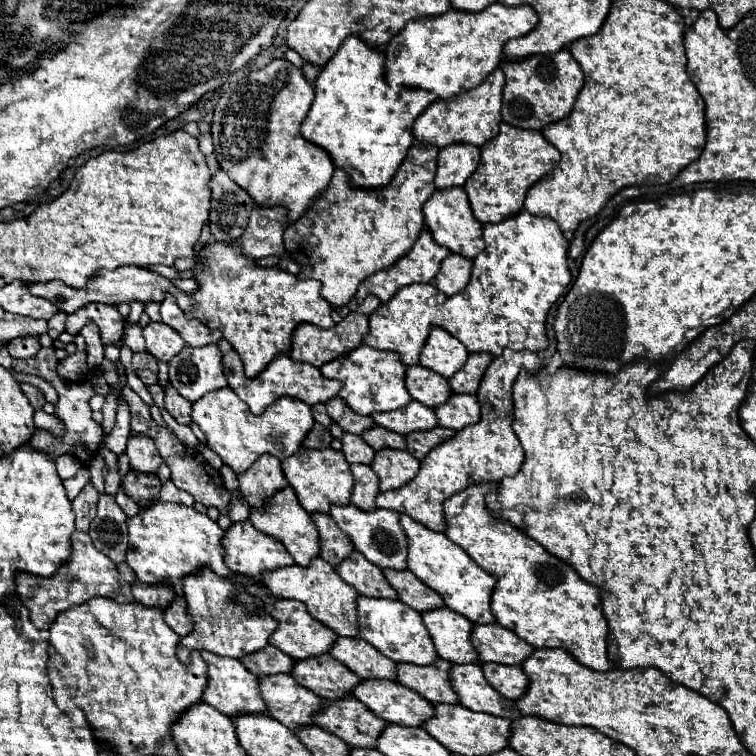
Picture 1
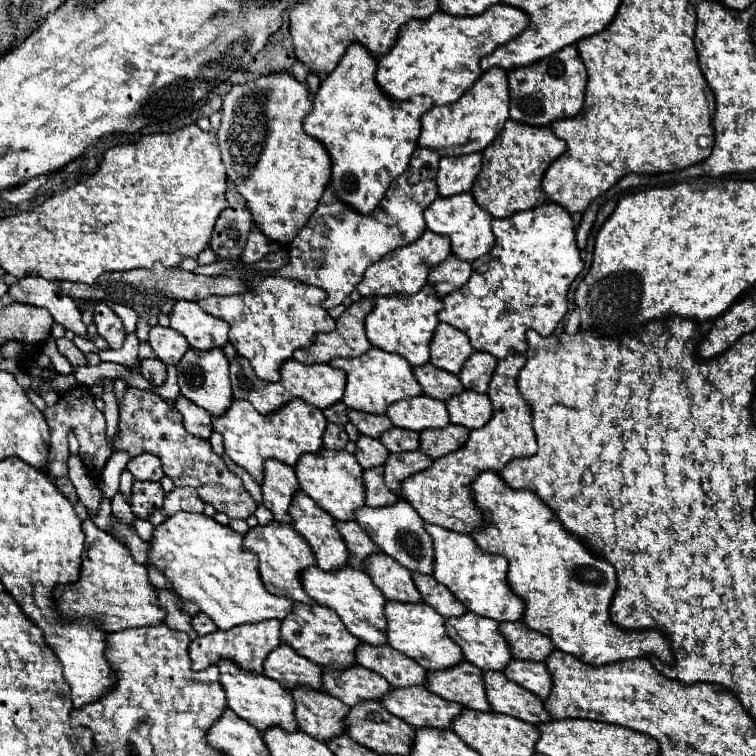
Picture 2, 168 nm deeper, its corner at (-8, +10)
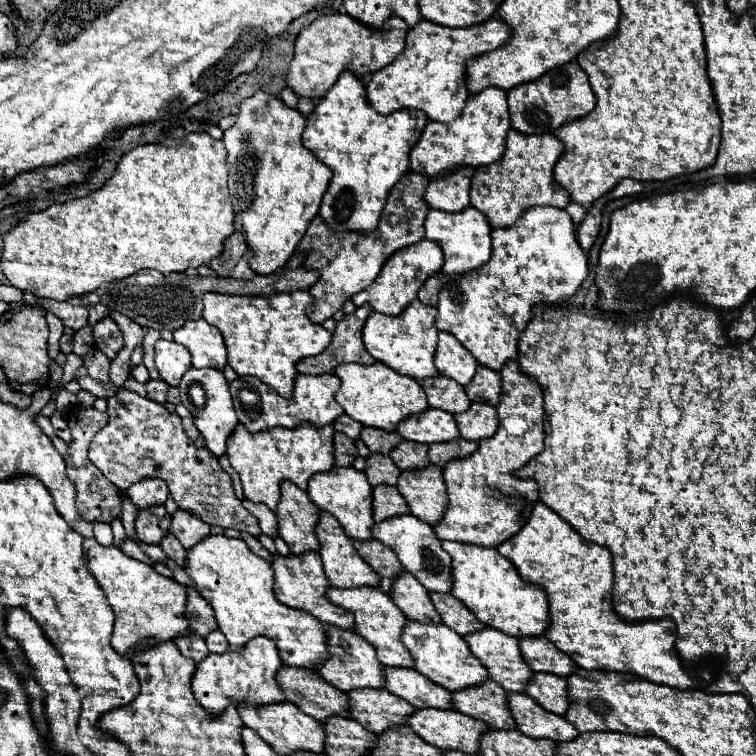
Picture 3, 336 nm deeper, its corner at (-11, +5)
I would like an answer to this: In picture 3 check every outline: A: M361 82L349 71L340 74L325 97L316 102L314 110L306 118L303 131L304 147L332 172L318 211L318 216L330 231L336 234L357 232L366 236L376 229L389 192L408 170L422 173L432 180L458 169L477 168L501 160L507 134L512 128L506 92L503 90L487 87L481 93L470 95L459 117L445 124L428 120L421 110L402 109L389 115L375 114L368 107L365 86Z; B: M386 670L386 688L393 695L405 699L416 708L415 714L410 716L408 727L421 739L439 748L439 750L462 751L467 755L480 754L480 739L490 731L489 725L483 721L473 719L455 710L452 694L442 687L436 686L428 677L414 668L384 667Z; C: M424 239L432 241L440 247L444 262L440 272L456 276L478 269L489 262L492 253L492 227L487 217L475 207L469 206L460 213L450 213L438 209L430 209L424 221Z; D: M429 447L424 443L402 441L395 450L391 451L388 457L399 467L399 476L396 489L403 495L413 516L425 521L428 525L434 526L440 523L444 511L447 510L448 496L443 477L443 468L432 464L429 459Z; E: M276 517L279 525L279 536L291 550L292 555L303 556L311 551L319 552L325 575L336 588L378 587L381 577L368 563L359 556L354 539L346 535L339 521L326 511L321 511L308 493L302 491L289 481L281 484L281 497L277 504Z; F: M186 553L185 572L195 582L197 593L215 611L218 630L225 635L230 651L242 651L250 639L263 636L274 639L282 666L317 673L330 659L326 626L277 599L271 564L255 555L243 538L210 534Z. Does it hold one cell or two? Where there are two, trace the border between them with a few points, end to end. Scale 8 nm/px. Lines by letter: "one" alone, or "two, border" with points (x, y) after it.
A: two, border (428, 120), (419, 138), (408, 153), (408, 169)
B: two, border (416, 709), (431, 707), (452, 708), (454, 710)
C: one
D: two, border (431, 463), (423, 468), (402, 472)
E: two, border (322, 512), (315, 527), (319, 551)
F: one

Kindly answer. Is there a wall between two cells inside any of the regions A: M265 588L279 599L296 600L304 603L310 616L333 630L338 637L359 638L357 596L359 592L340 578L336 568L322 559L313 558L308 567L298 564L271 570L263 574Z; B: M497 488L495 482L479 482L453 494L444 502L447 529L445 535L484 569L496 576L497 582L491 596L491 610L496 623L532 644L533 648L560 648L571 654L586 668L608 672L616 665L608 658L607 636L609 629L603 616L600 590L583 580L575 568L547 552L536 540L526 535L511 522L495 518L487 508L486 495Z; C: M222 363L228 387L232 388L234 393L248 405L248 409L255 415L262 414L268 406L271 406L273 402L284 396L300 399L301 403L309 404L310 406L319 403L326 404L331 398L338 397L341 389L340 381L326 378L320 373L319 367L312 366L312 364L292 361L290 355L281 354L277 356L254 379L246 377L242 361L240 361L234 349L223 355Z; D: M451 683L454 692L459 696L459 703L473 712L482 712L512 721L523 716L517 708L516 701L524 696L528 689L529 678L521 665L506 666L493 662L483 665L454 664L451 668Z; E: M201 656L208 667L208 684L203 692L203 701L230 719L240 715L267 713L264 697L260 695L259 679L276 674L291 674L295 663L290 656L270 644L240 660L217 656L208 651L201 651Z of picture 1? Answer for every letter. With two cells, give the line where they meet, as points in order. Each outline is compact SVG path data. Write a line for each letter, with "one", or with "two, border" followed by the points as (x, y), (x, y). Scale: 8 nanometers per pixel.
A: one
B: one
C: one
D: two, border (481, 665), (485, 679), (501, 695), (515, 701)
E: two, border (240, 660), (248, 670), (258, 679)

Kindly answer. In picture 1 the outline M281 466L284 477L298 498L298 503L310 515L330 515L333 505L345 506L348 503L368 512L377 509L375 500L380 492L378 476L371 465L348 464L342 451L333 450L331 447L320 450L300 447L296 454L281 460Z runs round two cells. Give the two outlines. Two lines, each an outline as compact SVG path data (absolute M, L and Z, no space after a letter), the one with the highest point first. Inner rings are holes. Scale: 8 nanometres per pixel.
M300 447L296 454L281 460L281 466L284 477L298 498L298 503L310 515L315 513L330 515L333 505L345 506L351 503L354 478L350 464L342 451L333 450L331 447L320 450Z
M352 464L350 471L354 478L351 503L360 510L368 512L377 509L375 500L380 492L379 479L371 465Z

